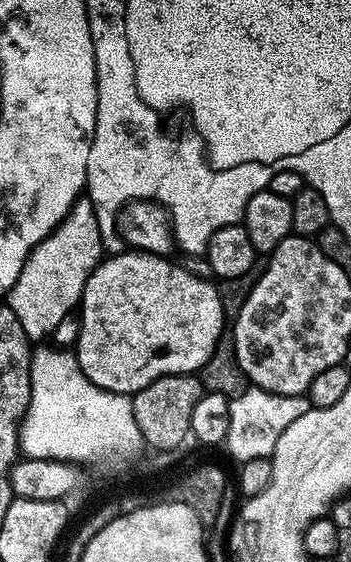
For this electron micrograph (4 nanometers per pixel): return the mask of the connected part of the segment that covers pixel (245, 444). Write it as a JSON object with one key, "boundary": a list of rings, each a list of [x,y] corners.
{"boundary":[[[251,386],[240,396],[230,399],[230,424],[225,448],[228,448],[235,461],[240,463],[249,459],[272,457],[279,436],[287,430],[292,421],[303,416],[310,408],[308,397],[304,395],[283,396]]]}

